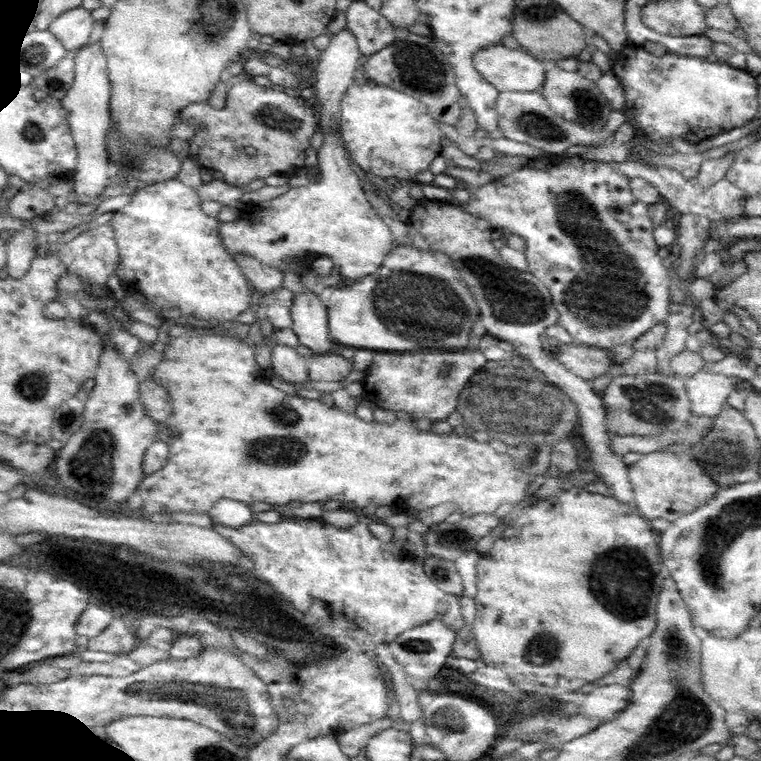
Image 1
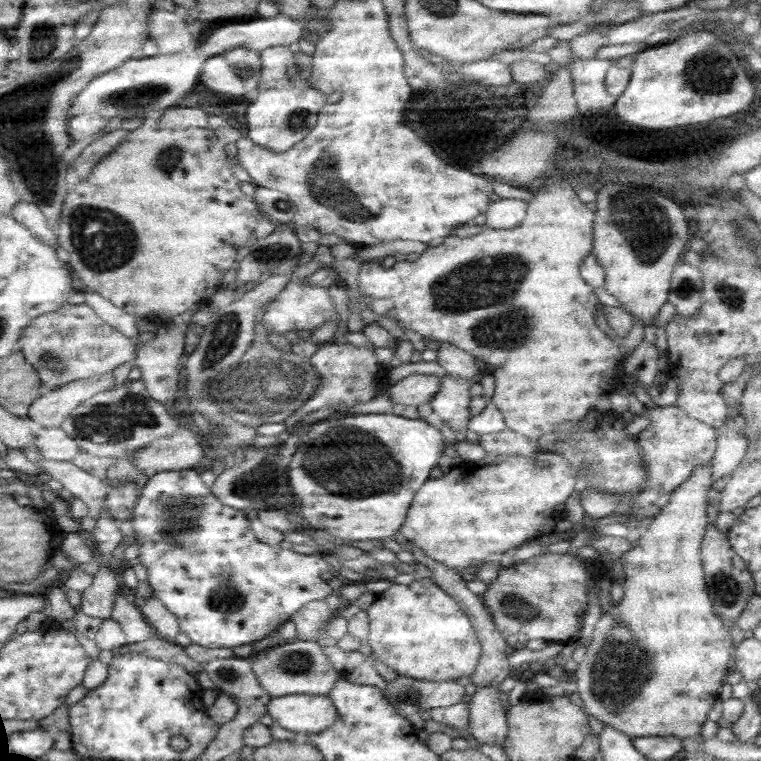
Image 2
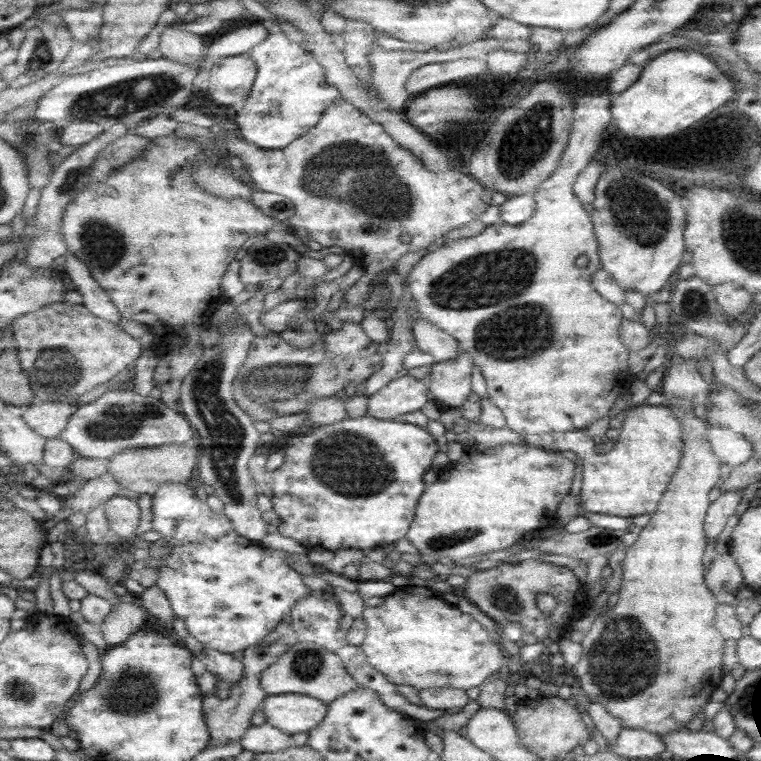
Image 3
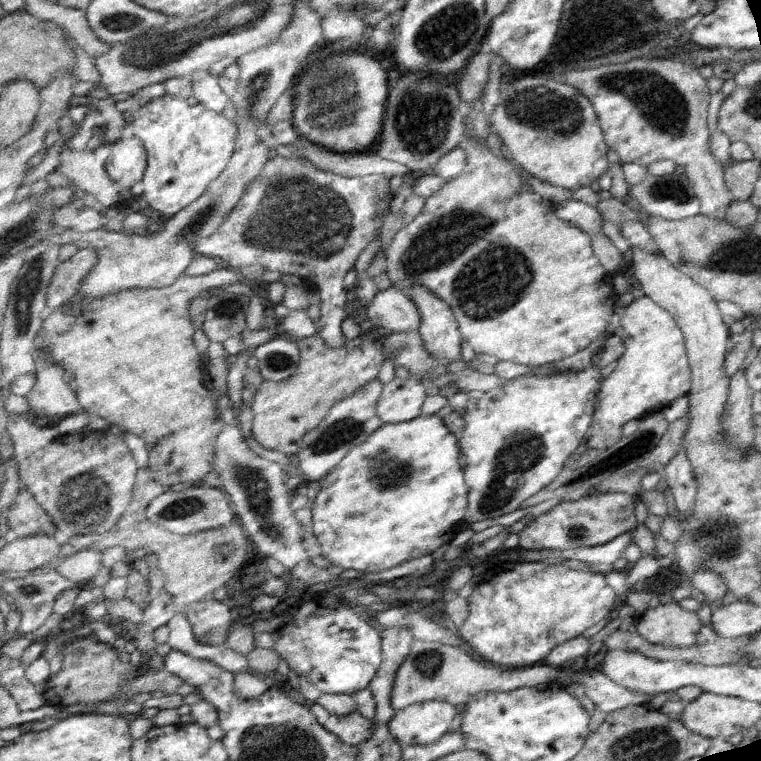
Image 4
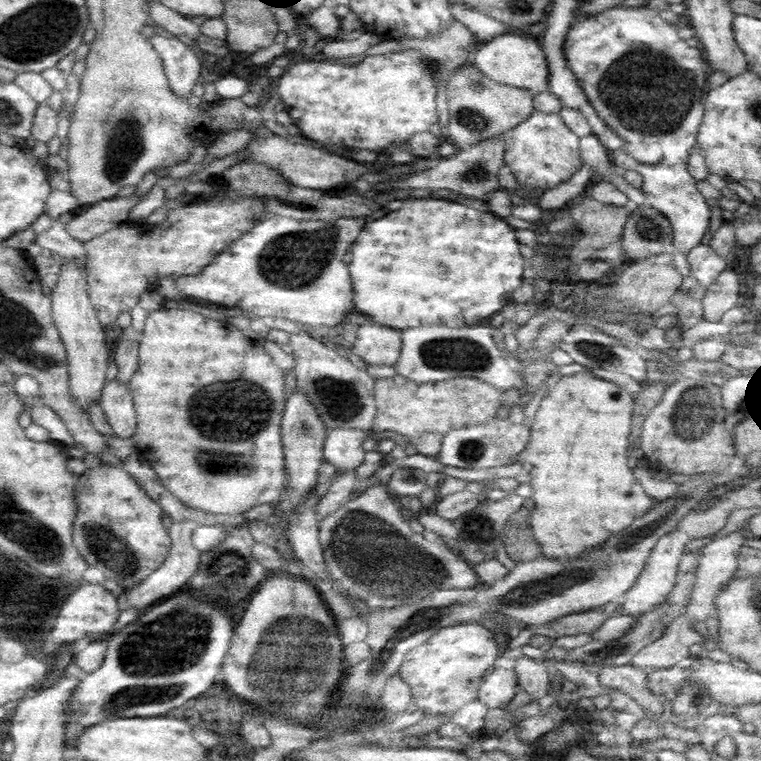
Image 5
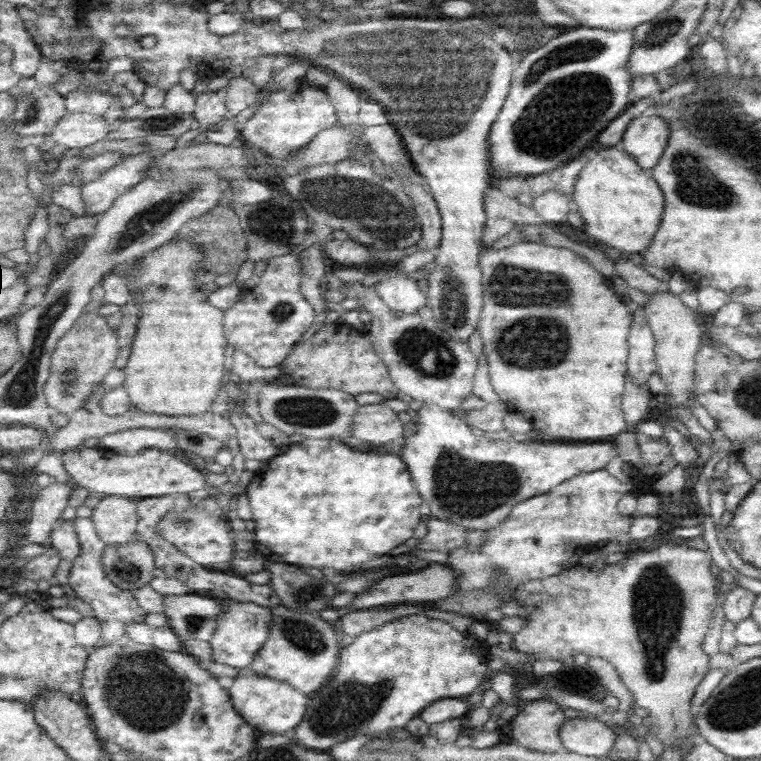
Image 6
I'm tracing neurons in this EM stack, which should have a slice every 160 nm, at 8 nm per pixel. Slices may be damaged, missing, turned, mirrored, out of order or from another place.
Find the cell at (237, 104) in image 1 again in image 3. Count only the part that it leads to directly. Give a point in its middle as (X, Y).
(508, 594)

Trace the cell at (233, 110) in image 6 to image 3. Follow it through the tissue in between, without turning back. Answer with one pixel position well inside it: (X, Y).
(231, 81)

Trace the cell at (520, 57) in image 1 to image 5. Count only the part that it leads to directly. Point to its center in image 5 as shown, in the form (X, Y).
(513, 59)

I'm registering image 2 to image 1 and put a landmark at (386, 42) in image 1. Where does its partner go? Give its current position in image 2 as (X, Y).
(446, 713)

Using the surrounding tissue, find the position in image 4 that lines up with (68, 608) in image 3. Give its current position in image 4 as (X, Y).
(183, 713)

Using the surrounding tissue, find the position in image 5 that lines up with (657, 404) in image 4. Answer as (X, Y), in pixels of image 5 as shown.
(149, 229)

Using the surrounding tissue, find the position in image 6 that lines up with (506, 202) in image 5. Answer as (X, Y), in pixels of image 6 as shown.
(271, 569)

